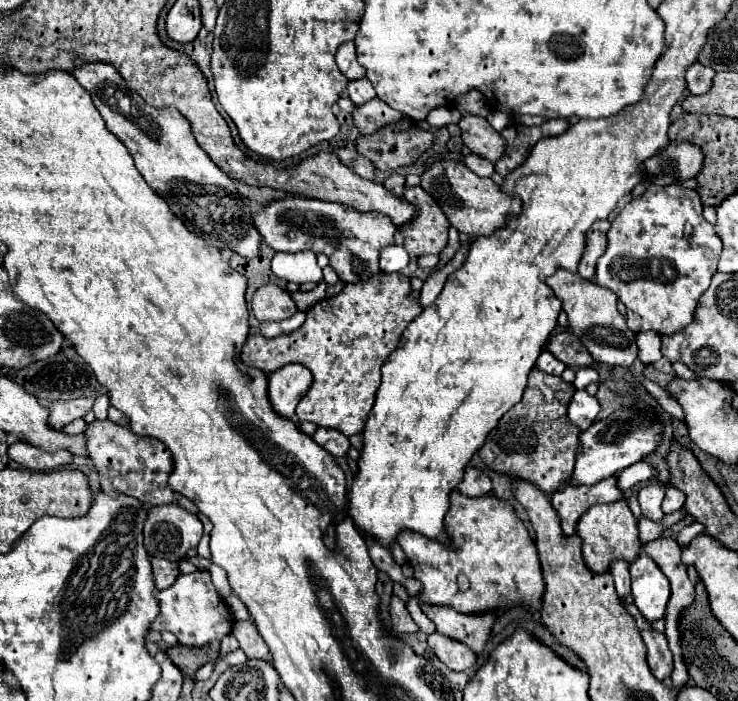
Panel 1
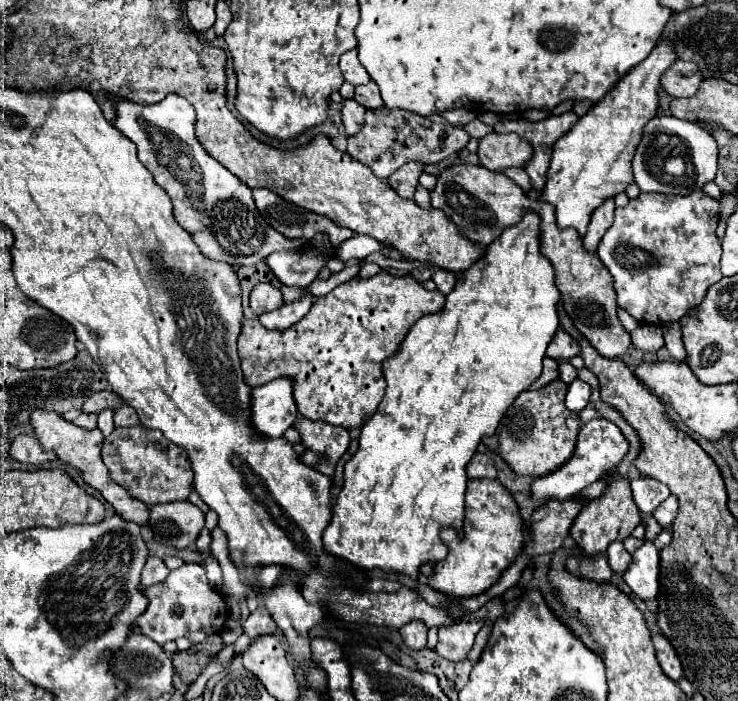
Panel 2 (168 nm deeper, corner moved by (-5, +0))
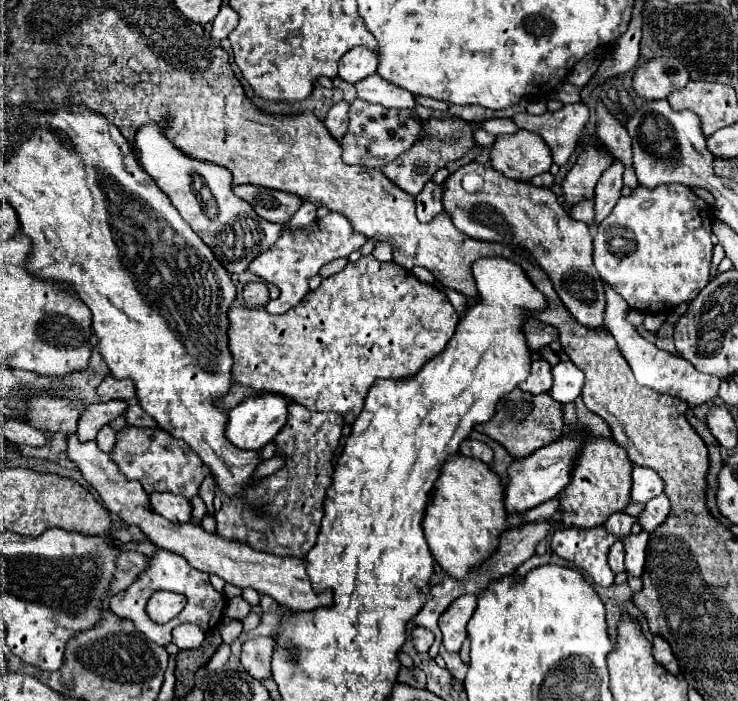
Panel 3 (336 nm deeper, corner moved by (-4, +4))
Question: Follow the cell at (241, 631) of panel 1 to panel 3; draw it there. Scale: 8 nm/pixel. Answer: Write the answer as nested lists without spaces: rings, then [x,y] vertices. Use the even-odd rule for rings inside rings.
[[[256,637],[242,643],[240,661],[252,677],[256,679],[270,677],[270,663],[268,663],[270,657],[272,657],[272,637]]]

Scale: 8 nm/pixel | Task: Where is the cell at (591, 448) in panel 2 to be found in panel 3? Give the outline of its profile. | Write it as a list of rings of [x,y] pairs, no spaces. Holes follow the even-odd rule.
[[[580,431],[568,433],[566,437],[556,439],[550,445],[544,445],[522,459],[514,459],[512,465],[508,467],[508,485],[504,491],[506,511],[508,513],[524,513],[544,501],[554,499],[558,495],[558,491],[562,491],[564,485],[568,485],[568,481],[570,481],[572,463],[576,461],[576,455],[584,443],[582,437],[584,435]]]

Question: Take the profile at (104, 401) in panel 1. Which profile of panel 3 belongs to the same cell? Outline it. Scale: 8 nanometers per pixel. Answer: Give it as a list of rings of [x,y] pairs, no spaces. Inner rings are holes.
[[[104,425],[102,429],[100,429],[100,433],[98,433],[98,437],[96,437],[96,443],[98,443],[98,447],[104,451],[104,453],[110,453],[112,451],[112,447],[114,447],[114,431],[112,431],[112,427],[108,427],[108,425]]]

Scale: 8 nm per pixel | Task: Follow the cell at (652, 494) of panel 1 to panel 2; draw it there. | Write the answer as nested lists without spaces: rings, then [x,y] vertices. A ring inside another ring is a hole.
[[[641,477],[631,481],[631,489],[633,489],[635,505],[639,507],[641,513],[647,513],[647,515],[651,515],[659,507],[659,503],[671,495],[665,483],[651,477]]]

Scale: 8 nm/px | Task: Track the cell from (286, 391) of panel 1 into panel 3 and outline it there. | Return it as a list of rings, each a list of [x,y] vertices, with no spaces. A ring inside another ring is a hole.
[[[282,395],[248,397],[228,411],[226,439],[242,451],[258,451],[276,437],[286,419],[286,399]]]

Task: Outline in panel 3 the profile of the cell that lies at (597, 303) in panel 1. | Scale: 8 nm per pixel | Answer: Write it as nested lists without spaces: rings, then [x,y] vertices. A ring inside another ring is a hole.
[[[468,163],[446,179],[442,203],[444,203],[444,209],[452,215],[452,221],[456,223],[456,227],[460,227],[460,231],[464,231],[468,237],[480,239],[480,241],[504,243],[530,255],[546,271],[546,275],[554,283],[558,297],[582,325],[600,327],[604,323],[604,287],[592,263],[592,233],[586,227],[586,223],[574,221],[570,217],[570,213],[558,203],[558,197],[550,189],[508,179],[506,175],[500,175],[500,171],[492,169],[490,165]]]

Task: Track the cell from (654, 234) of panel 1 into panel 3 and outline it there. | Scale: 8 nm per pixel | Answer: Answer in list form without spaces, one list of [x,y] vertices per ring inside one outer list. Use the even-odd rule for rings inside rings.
[[[638,185],[632,195],[620,197],[612,213],[596,227],[594,265],[600,277],[612,285],[626,303],[640,313],[670,313],[680,303],[694,301],[710,281],[712,265],[712,219],[714,207],[696,197],[684,185],[660,185],[654,189]]]

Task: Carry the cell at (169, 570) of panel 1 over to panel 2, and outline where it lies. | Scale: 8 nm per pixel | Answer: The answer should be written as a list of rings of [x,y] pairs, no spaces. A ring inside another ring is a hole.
[[[149,557],[147,563],[145,563],[145,571],[141,575],[141,585],[143,587],[149,587],[149,585],[157,585],[157,583],[163,583],[169,575],[169,569],[167,565],[163,563],[163,559],[159,557]]]

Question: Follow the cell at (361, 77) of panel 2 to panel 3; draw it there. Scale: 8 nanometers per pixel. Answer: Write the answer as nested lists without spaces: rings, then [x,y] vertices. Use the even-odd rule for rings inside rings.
[[[354,47],[338,63],[338,77],[348,83],[358,83],[364,77],[376,73],[378,55],[366,47]]]

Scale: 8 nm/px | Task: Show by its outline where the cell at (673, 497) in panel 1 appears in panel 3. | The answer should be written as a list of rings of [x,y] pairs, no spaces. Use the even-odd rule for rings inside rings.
[[[662,493],[656,499],[650,499],[646,503],[644,511],[638,515],[638,523],[640,523],[642,531],[650,533],[668,517],[668,513],[670,513],[670,503],[668,503],[668,497]]]

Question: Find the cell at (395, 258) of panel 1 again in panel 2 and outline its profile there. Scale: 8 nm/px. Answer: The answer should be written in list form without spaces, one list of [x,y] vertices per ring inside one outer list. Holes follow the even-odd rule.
[[[353,235],[351,239],[347,239],[339,249],[337,249],[337,257],[341,261],[349,261],[349,259],[365,259],[371,253],[381,253],[385,255],[385,251],[391,249],[387,247],[387,243],[375,243],[371,237],[367,235]]]

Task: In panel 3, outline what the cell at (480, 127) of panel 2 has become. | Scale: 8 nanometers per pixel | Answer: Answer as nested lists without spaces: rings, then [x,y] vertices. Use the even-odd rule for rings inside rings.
[[[488,119],[482,123],[482,127],[494,135],[500,135],[500,133],[516,133],[518,131],[518,125],[512,121],[512,119]]]

